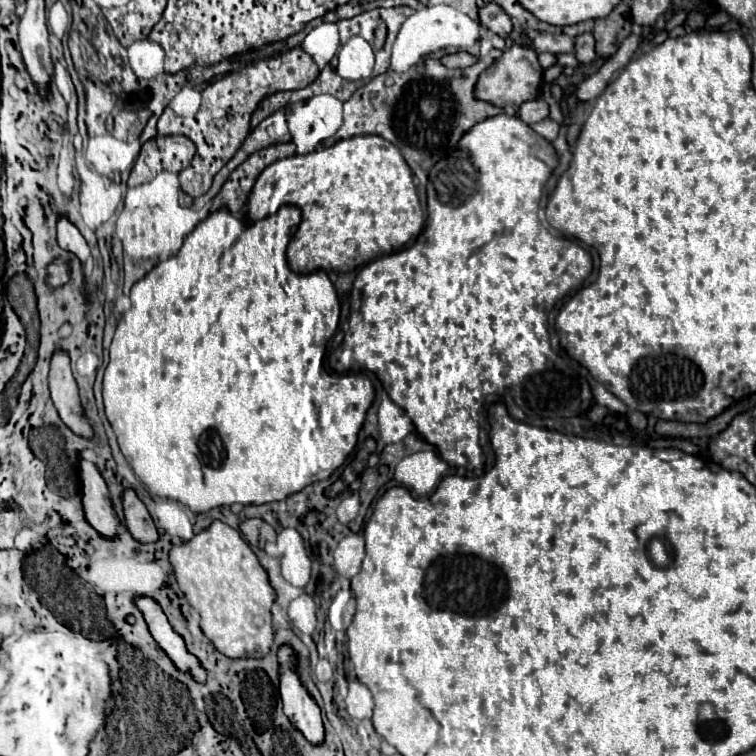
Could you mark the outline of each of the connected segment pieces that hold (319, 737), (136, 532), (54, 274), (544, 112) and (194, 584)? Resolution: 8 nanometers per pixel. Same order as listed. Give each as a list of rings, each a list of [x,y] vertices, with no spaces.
[[[281,645],[277,651],[279,663],[279,695],[283,701],[283,713],[289,721],[305,735],[311,743],[323,741],[323,721],[321,709],[313,701],[313,697],[303,687],[297,673],[297,653],[289,645]]]
[[[123,489],[121,493],[121,503],[123,503],[123,513],[125,513],[125,527],[129,529],[129,533],[141,541],[141,543],[149,543],[149,541],[157,541],[157,529],[155,523],[147,511],[147,507],[143,505],[143,501],[135,495],[133,489]]]
[[[55,261],[55,263],[49,265],[49,279],[47,279],[47,283],[51,287],[63,285],[63,283],[67,283],[67,279],[69,279],[69,273],[67,273],[67,265],[65,263]]]
[[[535,99],[533,103],[523,103],[521,109],[519,109],[519,117],[525,121],[525,123],[537,123],[537,121],[543,121],[545,117],[549,115],[549,109],[543,107],[543,101],[541,99]]]
[[[213,521],[193,539],[169,551],[179,589],[189,605],[199,613],[203,635],[227,657],[263,657],[273,643],[271,605],[275,601],[273,587],[267,581],[259,559],[243,541],[237,529],[221,521]]]

